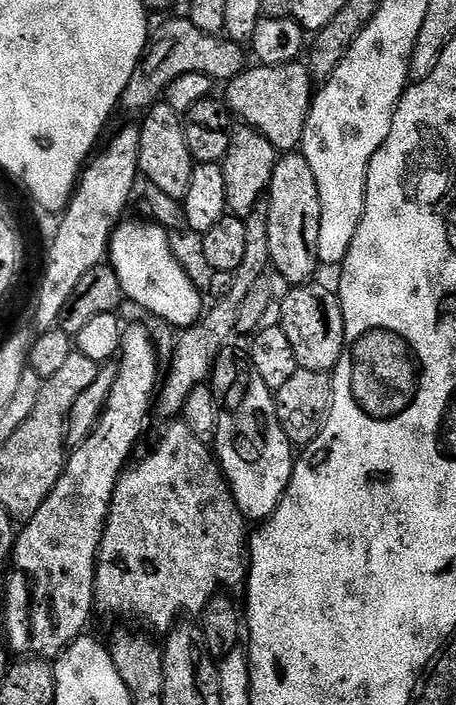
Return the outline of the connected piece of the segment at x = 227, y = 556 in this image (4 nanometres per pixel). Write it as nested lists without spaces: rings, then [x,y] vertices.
[[[172,422],[168,429],[160,436],[160,441],[153,446],[152,452],[148,452],[140,461],[129,463],[112,495],[112,501],[108,507],[108,517],[104,523],[104,533],[100,549],[96,555],[96,598],[95,607],[112,616],[129,616],[130,619],[140,619],[142,623],[149,624],[153,633],[167,633],[181,619],[183,612],[203,613],[204,607],[221,590],[232,590],[245,583],[248,579],[248,566],[250,563],[250,528],[244,516],[238,510],[236,499],[232,493],[232,486],[224,477],[224,471],[220,468],[220,462],[216,459],[213,449],[203,444],[199,438],[189,430],[182,422]]]

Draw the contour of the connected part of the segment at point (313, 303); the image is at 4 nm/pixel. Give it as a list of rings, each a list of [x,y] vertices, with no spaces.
[[[316,283],[298,284],[287,289],[289,292],[285,294],[284,301],[278,304],[278,327],[286,330],[286,338],[290,338],[299,367],[331,373],[342,358],[344,315],[339,295],[333,289],[331,292],[326,285]]]

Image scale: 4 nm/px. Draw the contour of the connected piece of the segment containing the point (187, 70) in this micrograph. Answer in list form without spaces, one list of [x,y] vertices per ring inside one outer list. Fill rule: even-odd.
[[[187,18],[168,20],[165,24],[155,25],[148,37],[148,47],[143,58],[138,62],[134,74],[124,91],[123,107],[130,111],[143,113],[163,97],[164,91],[174,82],[174,78],[182,78],[182,74],[206,74],[213,81],[227,82],[246,70],[244,64],[245,49],[235,40],[229,40],[215,32],[203,32]]]

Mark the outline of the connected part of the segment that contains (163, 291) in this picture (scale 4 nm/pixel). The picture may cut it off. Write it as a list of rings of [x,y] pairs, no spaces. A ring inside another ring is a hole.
[[[125,219],[112,232],[107,259],[122,282],[122,290],[129,301],[145,311],[152,310],[158,317],[173,324],[176,330],[196,324],[206,311],[206,303],[200,297],[194,281],[172,253],[172,240],[167,228],[155,222]],[[148,223],[148,224],[147,224]]]

